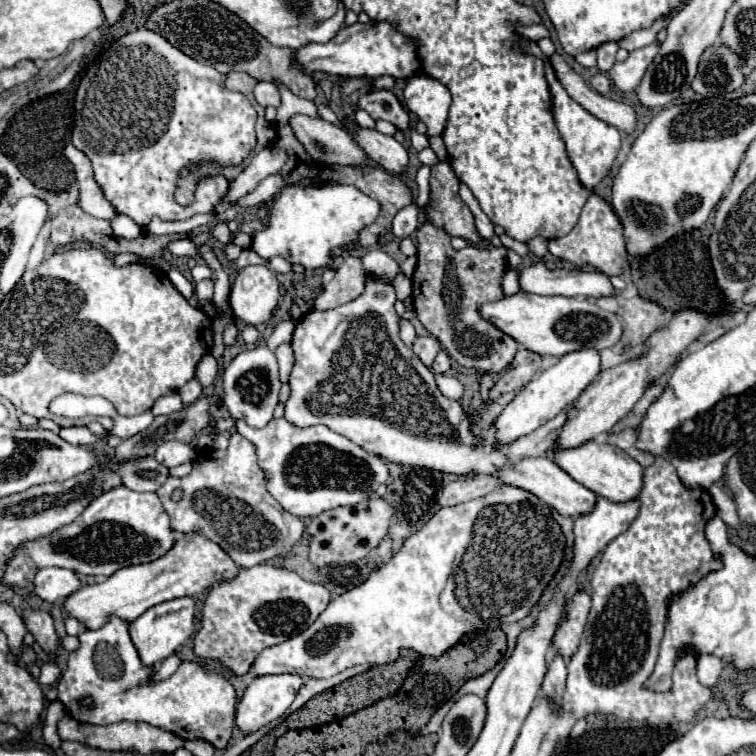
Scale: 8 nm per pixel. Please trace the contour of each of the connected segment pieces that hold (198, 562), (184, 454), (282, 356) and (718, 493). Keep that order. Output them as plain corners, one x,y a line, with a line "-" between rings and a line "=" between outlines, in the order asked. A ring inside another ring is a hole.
186,533
174,543
174,547
158,561
146,565
132,565
116,571
104,583
82,587
76,593
68,595
64,609
82,621
88,629
98,629
106,623
108,615
118,615
124,621
134,621
146,609
172,601
178,597
194,597
204,593
212,583
220,579
232,579
238,571
238,565
212,541
198,533
=
168,441
156,449
156,461
166,467
176,467
186,461
194,461
194,449
182,441
=
284,343
276,349
276,359
278,359
278,365
280,365
280,381
282,381
282,391
280,391
280,403
284,403
290,395
290,387
288,387
288,377
290,377
290,371
294,367
294,351
292,351
292,345
290,343
=
712,485
712,487
708,489
708,493
710,493
712,499
714,499
718,517
720,517
726,525
730,525
730,527
738,527
740,521
738,521
736,505
734,505
734,501
726,495
726,491
724,491
720,485

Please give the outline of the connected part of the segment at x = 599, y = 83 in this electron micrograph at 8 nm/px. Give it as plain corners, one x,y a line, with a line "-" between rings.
604,73
594,75
594,77
590,79
590,85
592,85
592,89
596,89
596,91
602,93
602,95
606,95
606,93
610,91
610,79
608,79
608,75
604,75

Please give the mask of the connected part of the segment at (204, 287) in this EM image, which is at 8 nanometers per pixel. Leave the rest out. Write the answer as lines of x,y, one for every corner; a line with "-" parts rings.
204,279
204,281
196,283
194,293
196,293
198,305
200,305
200,307
204,307
206,303
210,303
210,301
212,301
212,295
214,295
214,281
212,281
212,279

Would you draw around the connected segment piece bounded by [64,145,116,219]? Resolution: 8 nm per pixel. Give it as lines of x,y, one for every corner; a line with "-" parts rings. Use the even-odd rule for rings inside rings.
66,145
64,157
72,163
74,173
76,173
76,183
80,187
80,199
78,199
80,207
98,219
112,219
116,215
116,211
104,199
102,189
96,185
88,157
82,151
78,151
74,145

